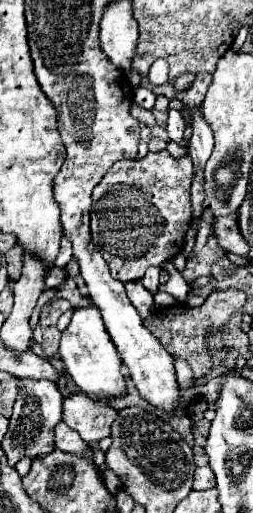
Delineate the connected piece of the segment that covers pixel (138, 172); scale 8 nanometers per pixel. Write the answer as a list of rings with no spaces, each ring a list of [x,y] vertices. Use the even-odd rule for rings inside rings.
[[[149,152],[143,160],[121,160],[111,166],[99,186],[93,190],[93,208],[91,208],[91,236],[95,248],[103,254],[109,264],[113,278],[119,282],[141,280],[149,266],[163,266],[173,260],[175,254],[183,248],[183,234],[191,224],[191,180],[193,180],[193,162],[189,156],[175,160],[169,152]]]

